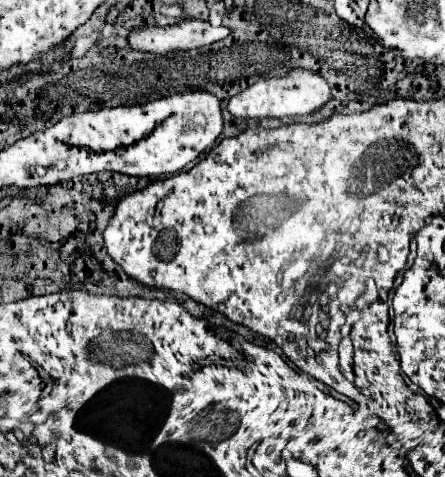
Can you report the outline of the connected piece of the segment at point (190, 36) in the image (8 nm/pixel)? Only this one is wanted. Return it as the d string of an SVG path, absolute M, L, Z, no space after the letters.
M184 19L176 25L140 25L128 33L128 45L142 53L176 53L211 45L230 33L227 26L210 25L200 19Z

